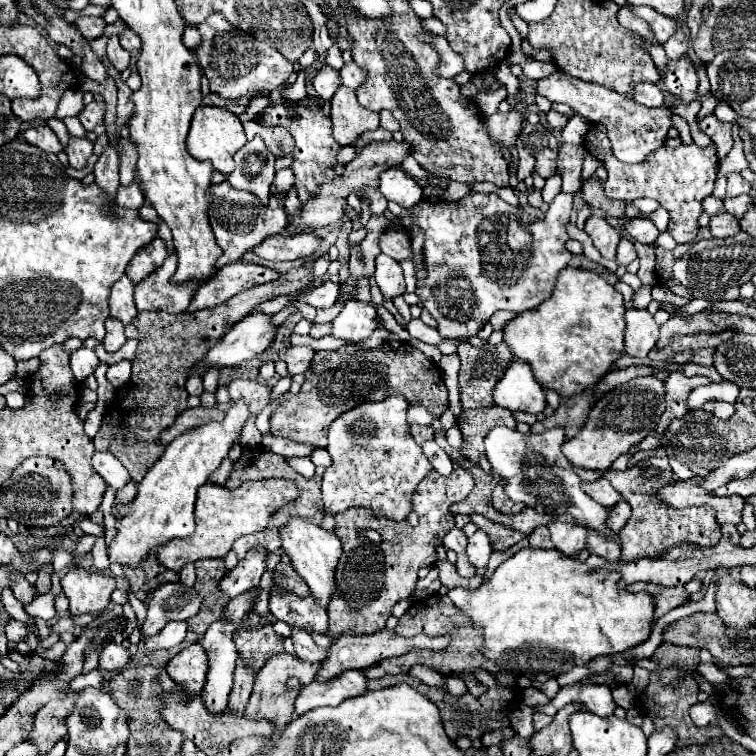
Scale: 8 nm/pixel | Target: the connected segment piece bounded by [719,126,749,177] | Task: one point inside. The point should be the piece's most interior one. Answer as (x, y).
(735, 161)

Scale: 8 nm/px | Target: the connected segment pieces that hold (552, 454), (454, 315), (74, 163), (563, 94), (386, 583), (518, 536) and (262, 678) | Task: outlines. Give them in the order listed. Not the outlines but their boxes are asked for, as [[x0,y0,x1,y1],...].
[[486,428,618,542],[406,192,572,338],[64,136,92,168],[538,70,674,164],[328,464,474,636],[472,514,526,552],[246,654,320,752]]

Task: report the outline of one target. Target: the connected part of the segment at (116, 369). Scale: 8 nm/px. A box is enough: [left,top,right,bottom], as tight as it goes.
[108,360,130,388]

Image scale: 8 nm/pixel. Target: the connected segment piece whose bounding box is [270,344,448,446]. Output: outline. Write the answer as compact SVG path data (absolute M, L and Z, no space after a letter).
M388 344L356 356L342 356L338 352L316 352L310 368L304 372L306 382L296 396L282 396L280 408L270 416L270 430L274 436L292 438L298 442L312 442L324 446L330 424L360 402L380 402L388 396L400 394L410 406L426 406L434 418L448 410L448 388L438 364L430 362L420 350L410 344L400 344L392 350Z

